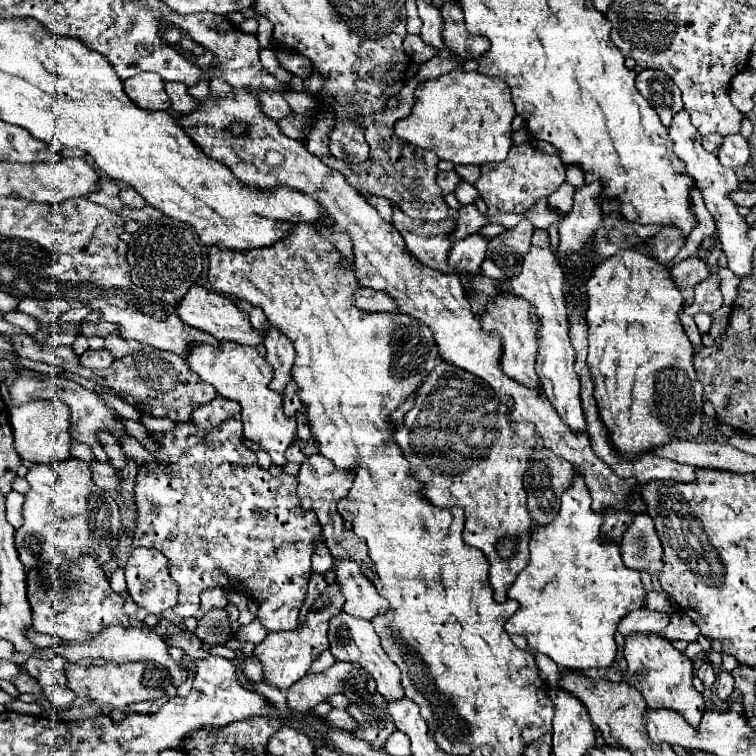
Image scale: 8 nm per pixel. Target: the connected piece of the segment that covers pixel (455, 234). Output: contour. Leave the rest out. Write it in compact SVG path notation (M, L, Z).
M464 205L464 207L460 207L456 221L458 221L458 223L456 223L456 229L446 235L450 241L464 239L464 237L476 233L482 225L488 223L488 219L486 219L484 215L480 215L474 205Z

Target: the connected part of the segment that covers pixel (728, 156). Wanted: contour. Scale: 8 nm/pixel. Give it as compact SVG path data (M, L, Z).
M740 133L736 135L728 135L724 137L724 143L718 151L718 159L726 169L736 169L736 167L744 167L750 161L750 143L746 137L742 137Z

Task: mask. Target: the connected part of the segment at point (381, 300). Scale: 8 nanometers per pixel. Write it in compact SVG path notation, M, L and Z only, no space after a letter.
M358 289L356 295L356 305L360 309L368 309L368 311L394 311L396 313L396 303L392 301L392 297L388 297L386 293L374 291L374 289Z

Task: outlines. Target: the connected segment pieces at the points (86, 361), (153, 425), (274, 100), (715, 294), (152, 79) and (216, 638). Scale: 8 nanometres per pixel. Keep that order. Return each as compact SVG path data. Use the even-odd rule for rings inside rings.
M102 349L102 351L86 351L80 355L80 365L88 367L88 369L106 369L110 363L114 361L114 357Z
M142 415L141 422L148 432L165 432L172 430L176 426L176 422L168 418L156 418L153 416Z
M262 91L260 93L260 107L268 117L274 117L276 121L280 121L282 117L290 115L290 105L284 101L284 97L280 93Z
M712 273L704 283L695 287L695 297L692 305L684 307L686 315L696 315L696 313L712 314L723 305L723 297L718 289L718 277Z
M138 73L136 77L128 77L128 81L124 81L124 91L140 109L156 111L170 107L164 81L156 77L156 73Z
M210 611L210 613L206 613L200 619L200 623L198 623L196 635L198 635L198 639L202 643L208 643L208 645L226 643L230 639L228 635L232 635L228 615L224 611Z

